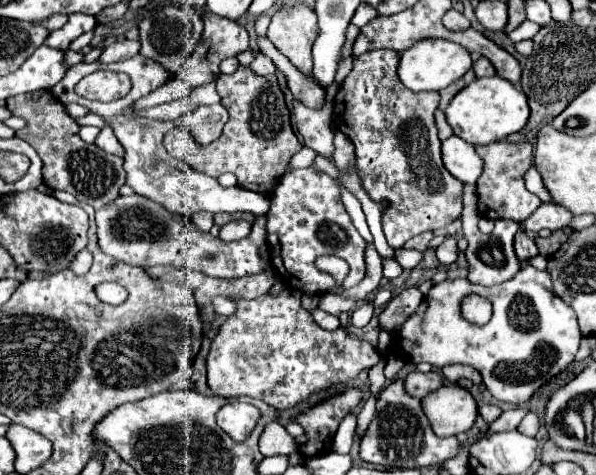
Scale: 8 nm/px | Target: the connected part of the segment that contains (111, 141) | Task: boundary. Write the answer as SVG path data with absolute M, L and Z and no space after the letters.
M110 128L100 130L100 134L98 134L98 138L96 138L96 146L102 148L104 152L114 154L114 156L120 156L120 158L124 156L124 148L122 148L122 144L118 142L118 138L114 136Z

